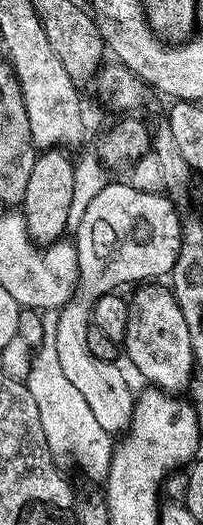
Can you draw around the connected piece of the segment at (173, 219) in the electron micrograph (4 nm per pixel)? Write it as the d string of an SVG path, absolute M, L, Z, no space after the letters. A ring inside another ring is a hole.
M108 183L100 195L88 203L73 233L78 256L78 286L67 305L56 313L56 355L68 383L84 395L96 423L111 435L121 435L130 426L136 393L130 390L121 364L92 355L88 347L88 331L92 328L90 311L96 299L121 290L121 285L150 283L169 274L180 252L182 218L162 193L136 191L128 183Z

